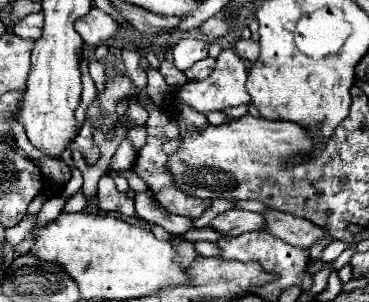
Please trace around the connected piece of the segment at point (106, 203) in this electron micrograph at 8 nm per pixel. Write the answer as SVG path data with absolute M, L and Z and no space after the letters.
M104 175L98 181L98 199L100 199L100 209L102 211L114 211L114 213L122 213L122 215L136 215L134 209L134 201L116 189L114 179L110 175Z

